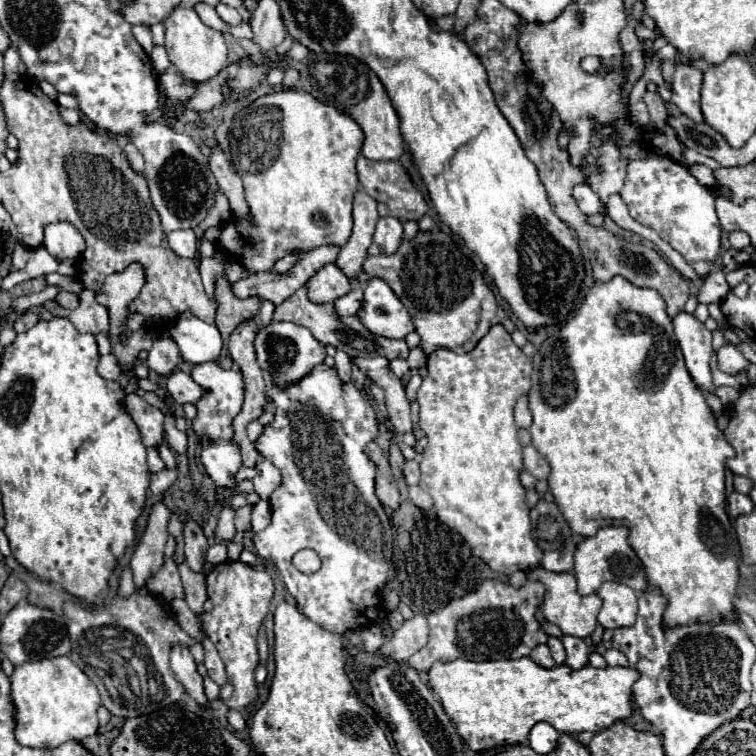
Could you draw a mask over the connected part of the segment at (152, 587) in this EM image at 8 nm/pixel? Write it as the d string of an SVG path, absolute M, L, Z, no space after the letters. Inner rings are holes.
M173 539L171 541L171 559L165 559L161 571L149 579L147 583L147 589L153 593L153 595L159 595L159 597L165 597L169 601L173 599L183 599L185 593L183 593L183 585L181 585L181 579L179 579L179 571L177 571L177 563L173 561L173 553L175 553L175 545L177 541Z

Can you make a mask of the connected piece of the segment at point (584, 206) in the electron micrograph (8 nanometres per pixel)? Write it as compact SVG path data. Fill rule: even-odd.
M577 185L573 187L573 197L577 201L577 207L585 213L585 215L593 215L593 213L601 213L603 211L603 203L599 201L599 197L591 191L589 185Z

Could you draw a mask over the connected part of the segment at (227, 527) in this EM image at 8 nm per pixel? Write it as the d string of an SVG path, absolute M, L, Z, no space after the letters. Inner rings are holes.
M223 507L223 509L221 509L221 515L219 515L217 529L215 529L215 537L217 537L217 539L231 541L231 539L235 537L235 525L233 525L233 519L235 519L235 511L229 509L229 507Z

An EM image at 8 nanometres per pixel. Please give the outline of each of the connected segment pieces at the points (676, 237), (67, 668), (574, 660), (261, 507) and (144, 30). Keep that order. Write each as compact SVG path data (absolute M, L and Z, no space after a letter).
M669 157L631 161L621 199L627 203L631 217L641 225L655 229L661 239L685 257L697 275L705 277L713 269L721 247L721 225L715 213L715 195L709 187L695 181L687 165Z
M51 657L15 667L11 675L11 701L15 707L15 739L25 747L49 749L67 741L81 741L99 729L99 691L69 657Z
M563 635L563 647L567 653L565 665L571 669L581 669L589 663L589 647L585 645L583 639L579 637L571 637L571 635Z
M259 501L253 507L253 531L259 533L263 531L271 521L271 509L269 509L269 501Z
M137 25L133 27L133 35L137 39L137 43L143 47L143 51L149 55L153 49L153 41L151 41L151 29L145 25Z

